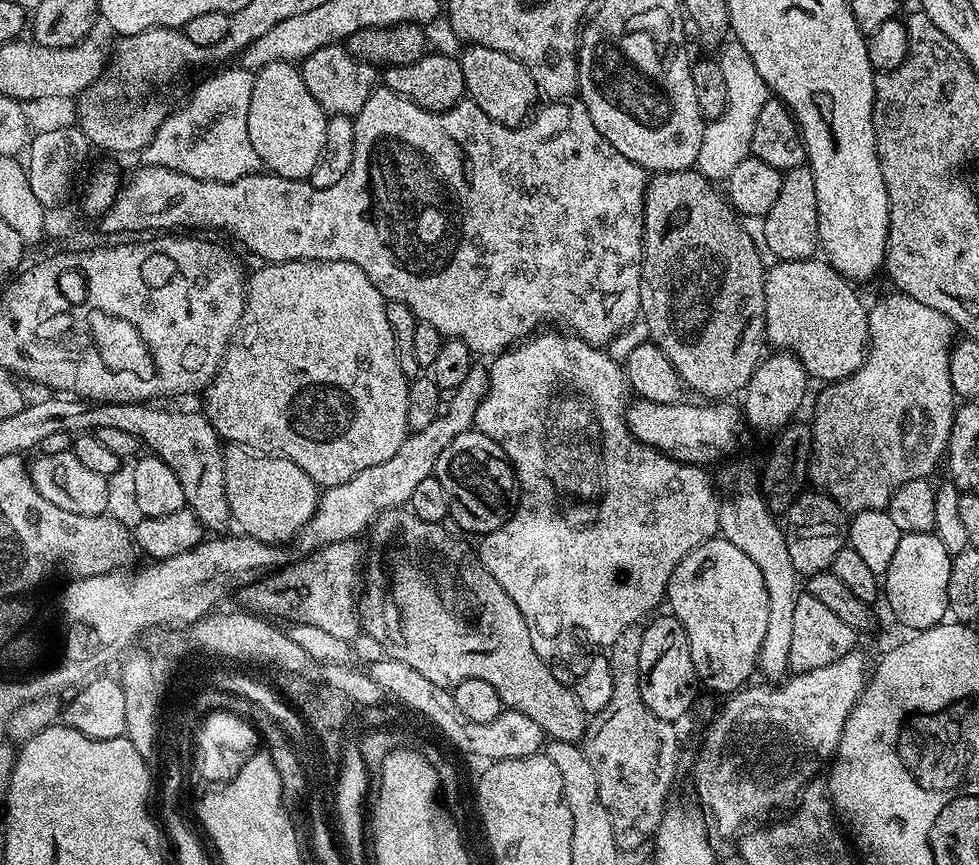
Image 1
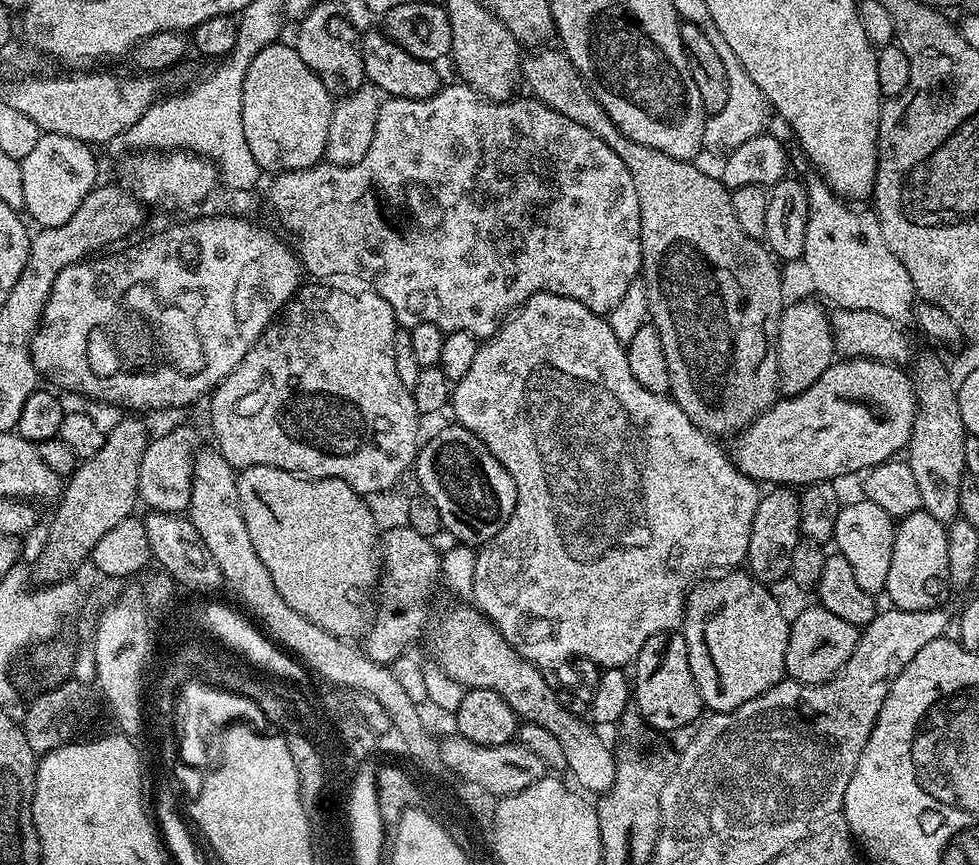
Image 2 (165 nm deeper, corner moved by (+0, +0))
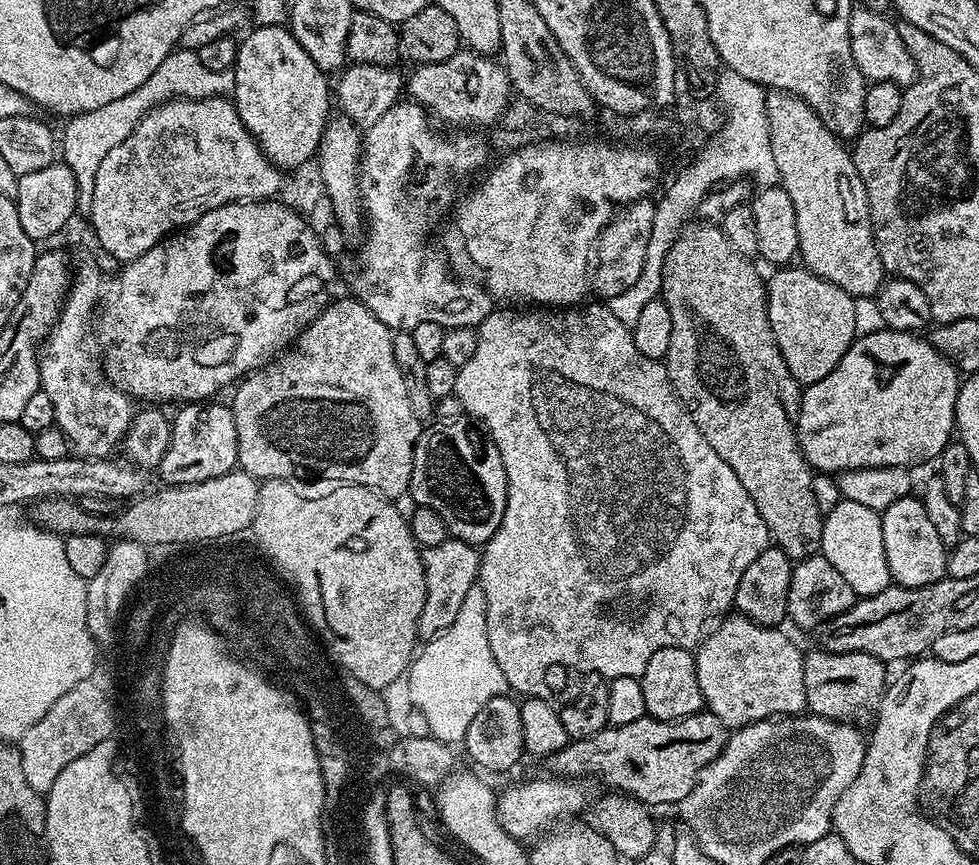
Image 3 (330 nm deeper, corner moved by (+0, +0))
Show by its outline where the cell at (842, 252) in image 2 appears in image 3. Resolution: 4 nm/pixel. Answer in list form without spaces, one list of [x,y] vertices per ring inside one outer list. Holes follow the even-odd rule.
[[[777,88],[767,89],[764,97],[770,126],[770,147],[774,149],[774,162],[778,162],[778,184],[786,190],[786,194],[790,194],[790,202],[794,202],[794,218],[798,218],[798,256],[803,267],[816,276],[826,278],[826,282],[834,282],[834,286],[846,290],[846,294],[853,298],[875,297],[884,285],[886,273],[874,242],[866,186],[862,186],[862,178],[858,178],[851,151],[802,98]]]

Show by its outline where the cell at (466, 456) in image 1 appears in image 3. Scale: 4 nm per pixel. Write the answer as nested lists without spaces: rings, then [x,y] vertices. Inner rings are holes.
[[[468,418],[436,422],[433,428],[421,431],[408,487],[415,503],[439,514],[455,539],[477,546],[487,544],[496,533],[508,501],[502,454],[487,431]]]

